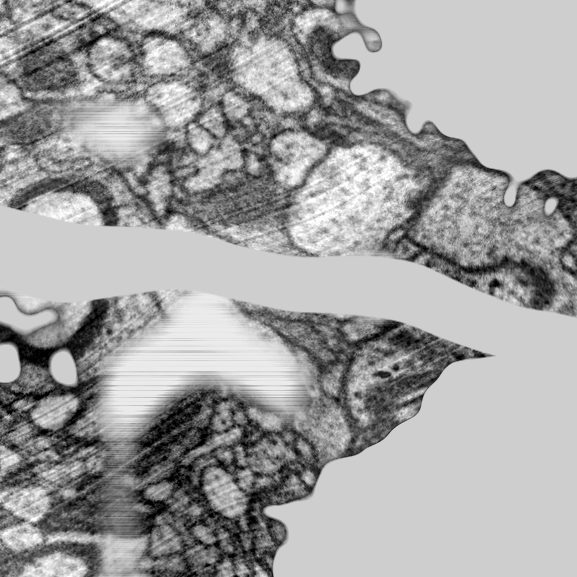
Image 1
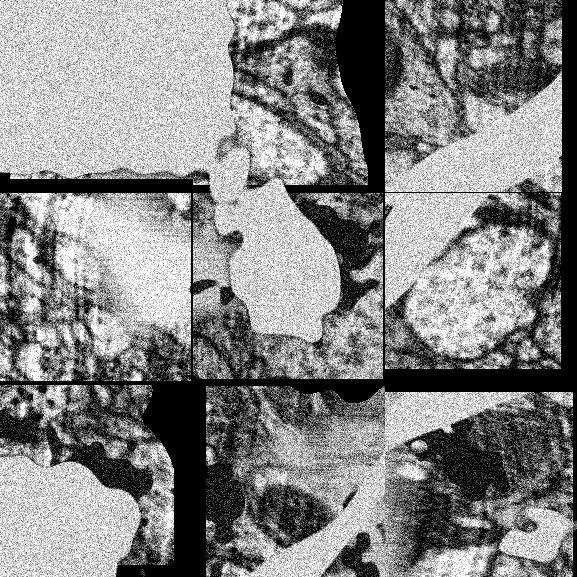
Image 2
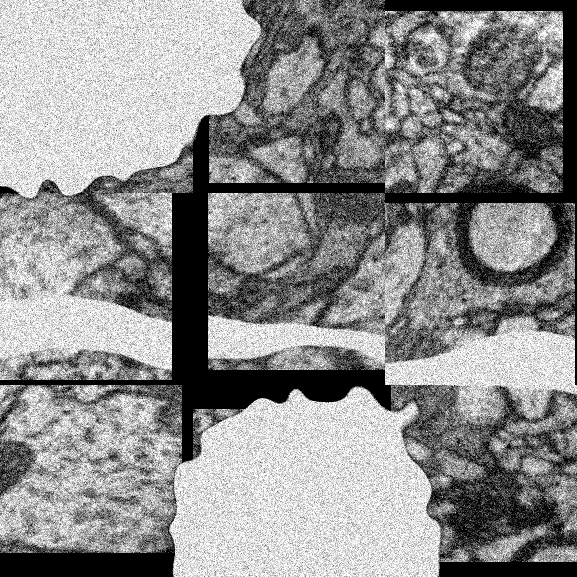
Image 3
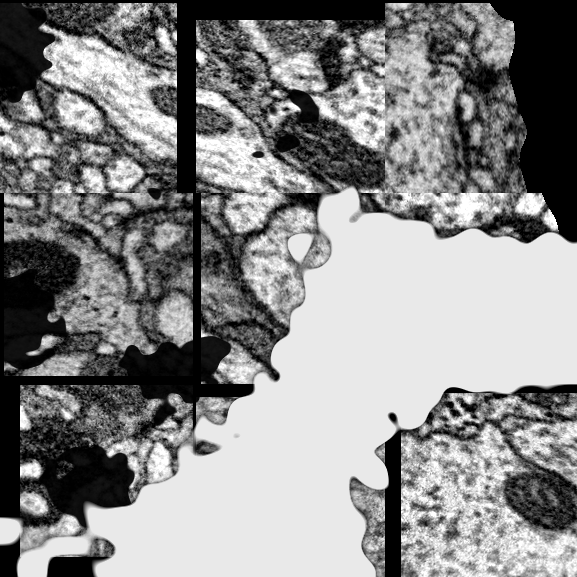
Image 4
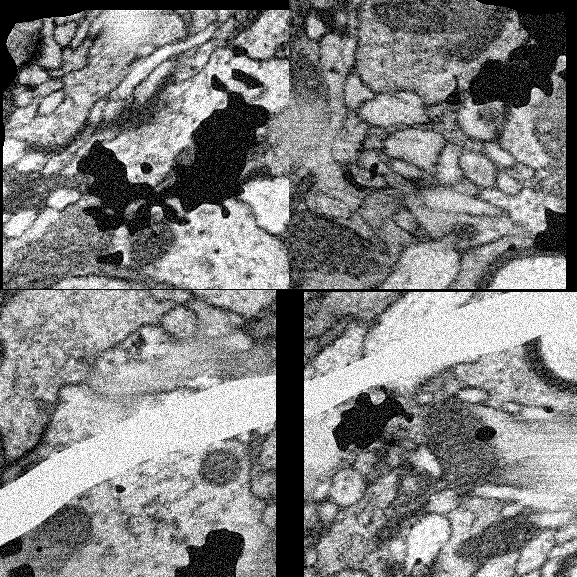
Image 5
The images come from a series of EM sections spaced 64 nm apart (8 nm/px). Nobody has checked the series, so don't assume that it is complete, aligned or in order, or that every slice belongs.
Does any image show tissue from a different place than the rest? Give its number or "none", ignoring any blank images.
none

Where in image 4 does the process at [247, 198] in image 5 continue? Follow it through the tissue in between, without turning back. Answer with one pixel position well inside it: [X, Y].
[248, 201]

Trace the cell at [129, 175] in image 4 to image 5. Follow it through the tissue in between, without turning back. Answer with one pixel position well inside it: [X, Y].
[414, 146]

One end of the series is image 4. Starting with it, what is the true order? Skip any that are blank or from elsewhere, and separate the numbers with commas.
4, 2, 1, 3, 5

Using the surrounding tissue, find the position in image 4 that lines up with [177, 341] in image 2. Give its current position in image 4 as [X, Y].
[211, 174]

